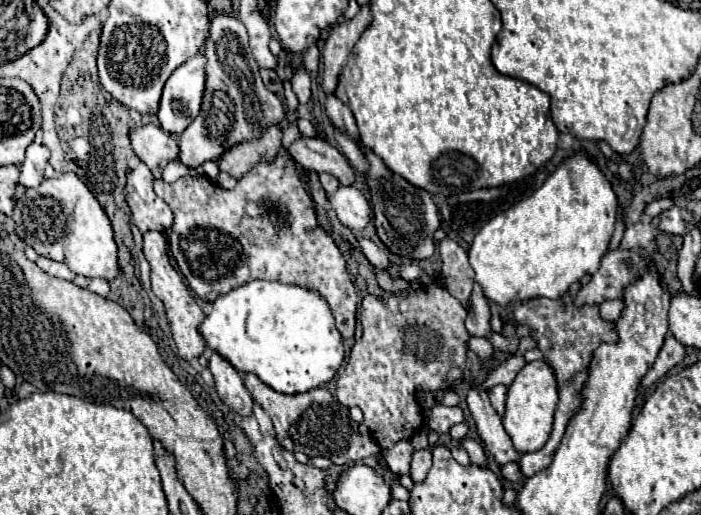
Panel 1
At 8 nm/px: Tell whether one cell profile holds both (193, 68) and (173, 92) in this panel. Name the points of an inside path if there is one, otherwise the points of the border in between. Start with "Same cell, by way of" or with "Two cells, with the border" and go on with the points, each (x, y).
Same cell, by way of (184, 78)

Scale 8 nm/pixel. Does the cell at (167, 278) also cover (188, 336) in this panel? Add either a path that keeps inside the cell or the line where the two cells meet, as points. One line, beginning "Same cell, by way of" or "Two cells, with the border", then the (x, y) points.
Same cell, by way of (166, 295), (182, 329)

